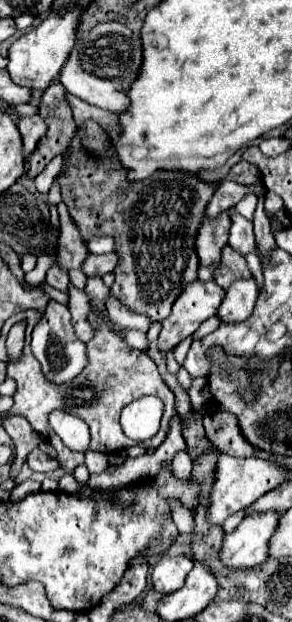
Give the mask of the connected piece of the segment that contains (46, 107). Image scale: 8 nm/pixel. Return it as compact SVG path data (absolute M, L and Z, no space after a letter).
M59 80L51 82L51 86L45 90L41 104L39 104L39 116L47 122L49 130L41 138L37 150L29 158L29 176L35 178L43 172L47 162L59 154L65 152L65 148L71 144L71 138L75 138L75 120L73 110L67 100L67 92L63 90L63 84Z

